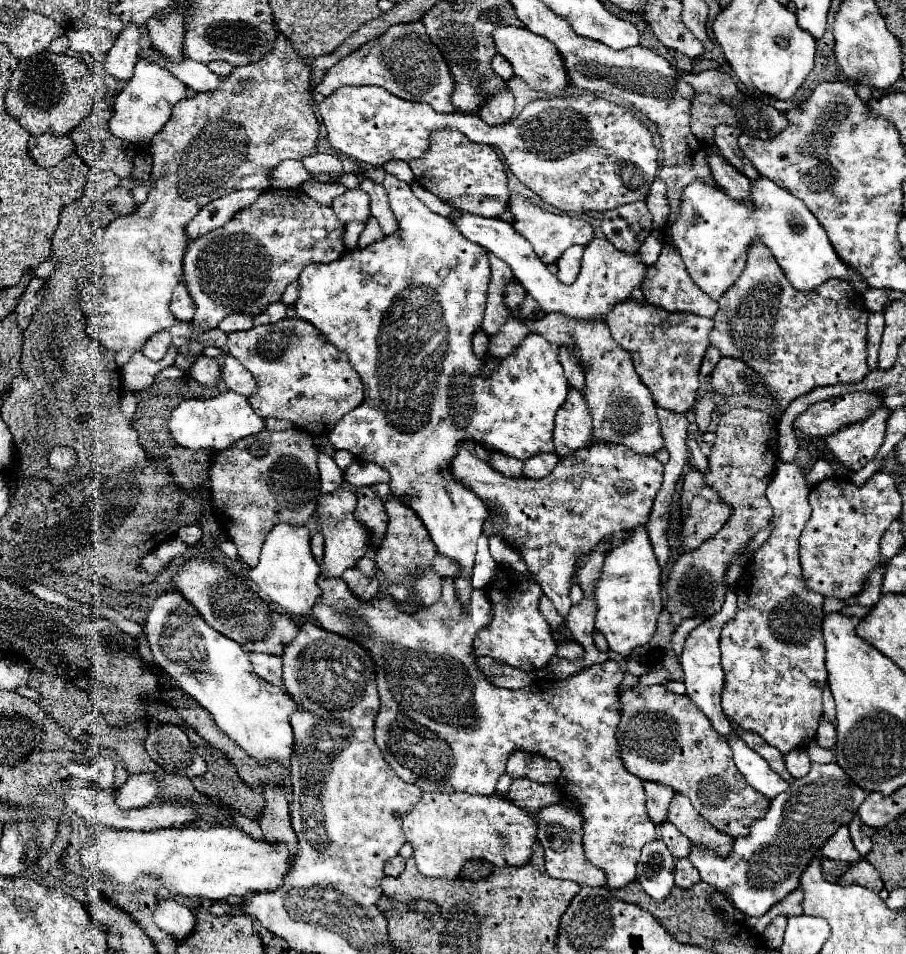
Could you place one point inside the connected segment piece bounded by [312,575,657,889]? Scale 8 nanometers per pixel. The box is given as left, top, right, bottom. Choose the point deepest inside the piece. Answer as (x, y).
(442, 725)

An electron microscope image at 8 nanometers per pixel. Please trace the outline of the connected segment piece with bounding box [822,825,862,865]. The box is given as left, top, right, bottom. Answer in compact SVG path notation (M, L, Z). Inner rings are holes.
M840 827L830 839L828 843L824 845L822 849L822 855L828 857L828 859L836 859L836 861L842 861L842 863L858 863L862 859L860 853L856 853L854 845L852 845L852 839L850 839L850 833L848 833L848 827Z

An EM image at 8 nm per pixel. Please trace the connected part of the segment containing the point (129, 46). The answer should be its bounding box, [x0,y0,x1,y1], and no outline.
[104,25,140,81]

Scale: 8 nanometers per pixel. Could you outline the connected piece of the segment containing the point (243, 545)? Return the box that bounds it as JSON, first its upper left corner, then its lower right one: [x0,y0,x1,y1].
[210,429,320,567]

